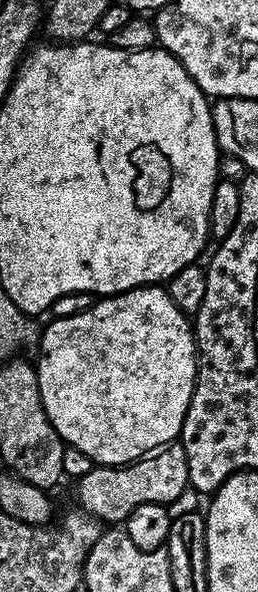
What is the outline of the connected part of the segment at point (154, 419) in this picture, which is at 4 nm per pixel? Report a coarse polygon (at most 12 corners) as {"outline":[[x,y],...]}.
{"outline":[[165,287],[41,329],[61,440],[125,466],[175,443],[198,377]]}

